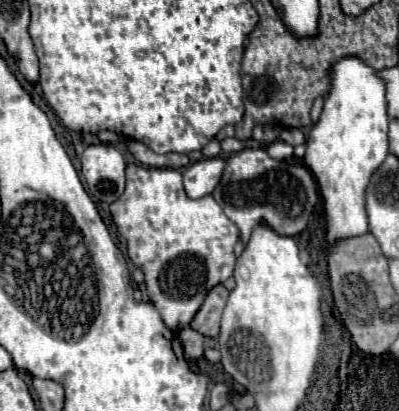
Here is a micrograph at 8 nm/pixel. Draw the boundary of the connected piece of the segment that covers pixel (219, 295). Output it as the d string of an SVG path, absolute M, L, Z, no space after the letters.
M223 284L213 286L213 290L209 290L203 306L199 308L199 312L195 314L195 318L189 326L195 328L197 332L201 332L203 336L217 336L227 296L229 296L229 292Z

